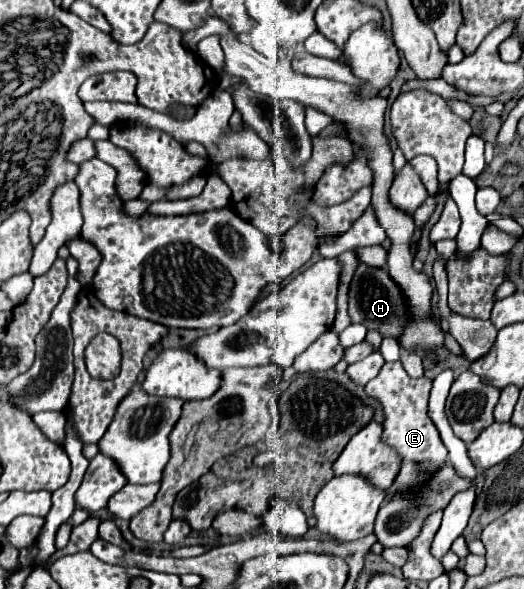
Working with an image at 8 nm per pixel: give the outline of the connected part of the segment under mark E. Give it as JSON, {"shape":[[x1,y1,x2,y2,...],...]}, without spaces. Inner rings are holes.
{"shape":[[386,362,380,374,366,384,366,392,372,398,380,400,384,406,382,440,402,456,402,468,388,494,420,486,424,480,432,476,432,472,436,472,448,460,448,450,442,444,440,434,428,416,430,388,432,388,432,380,424,376,410,378,400,362]]}

